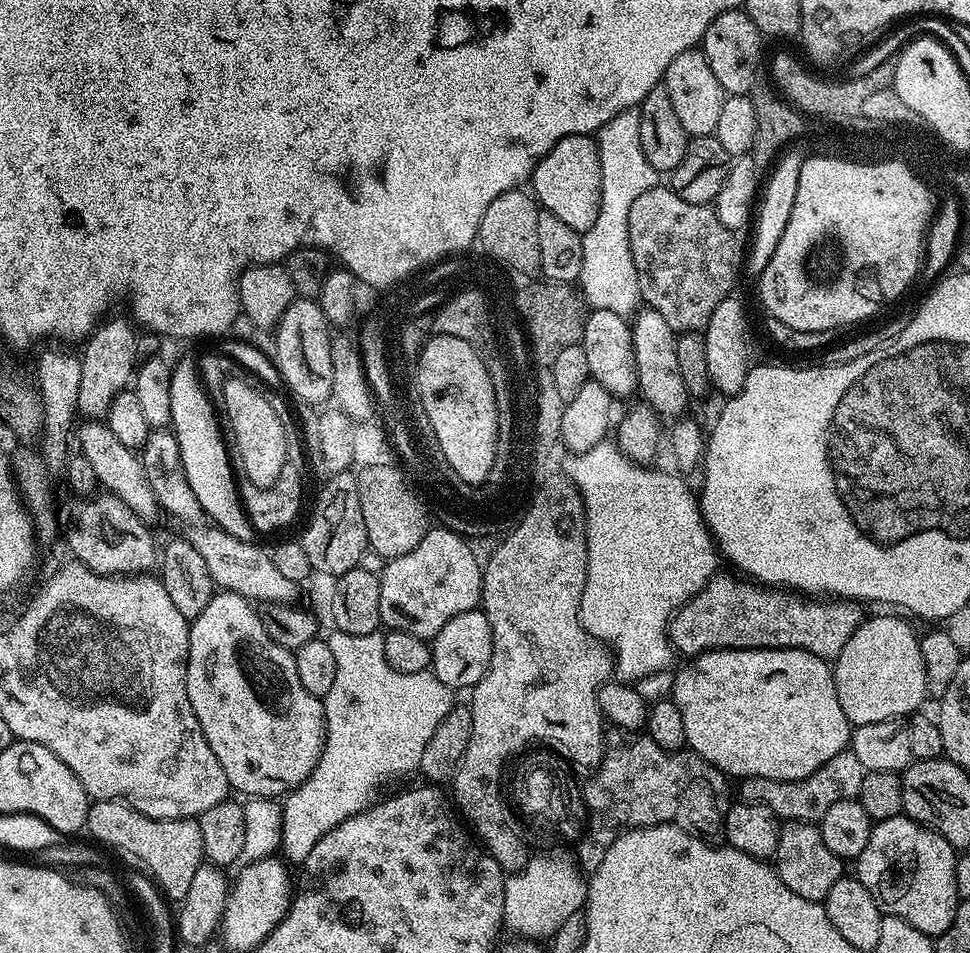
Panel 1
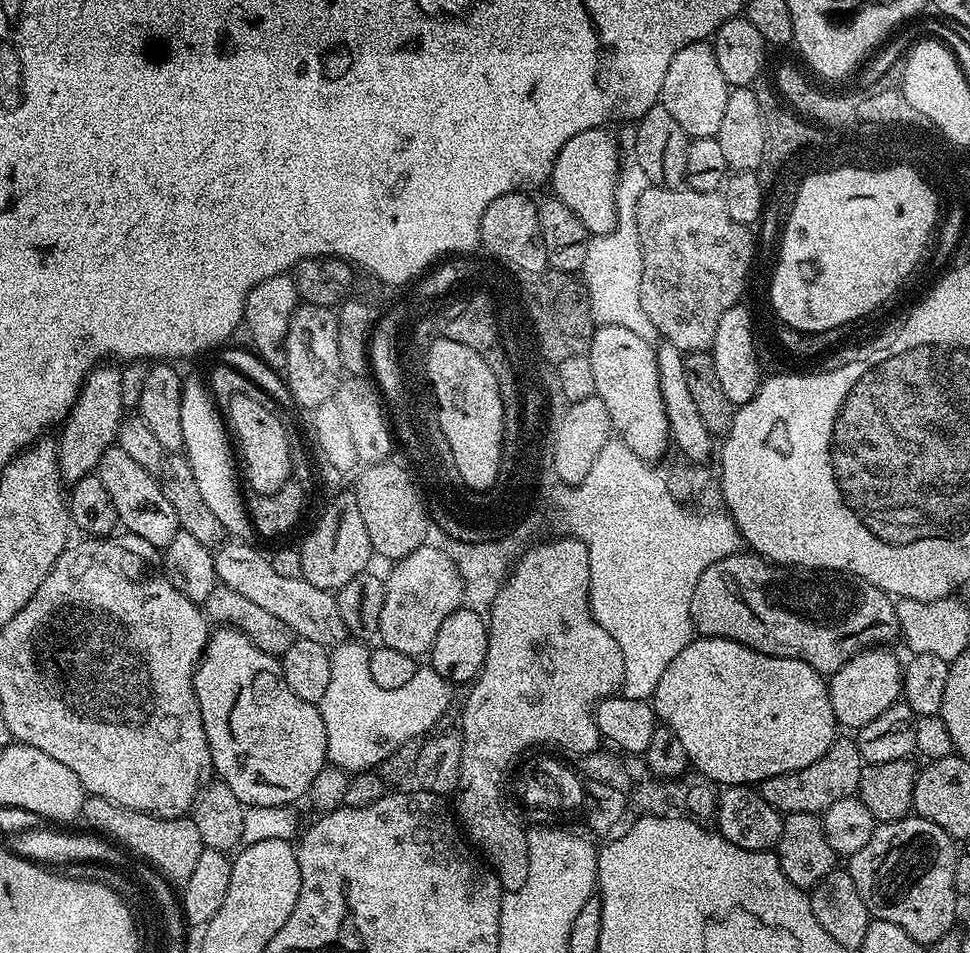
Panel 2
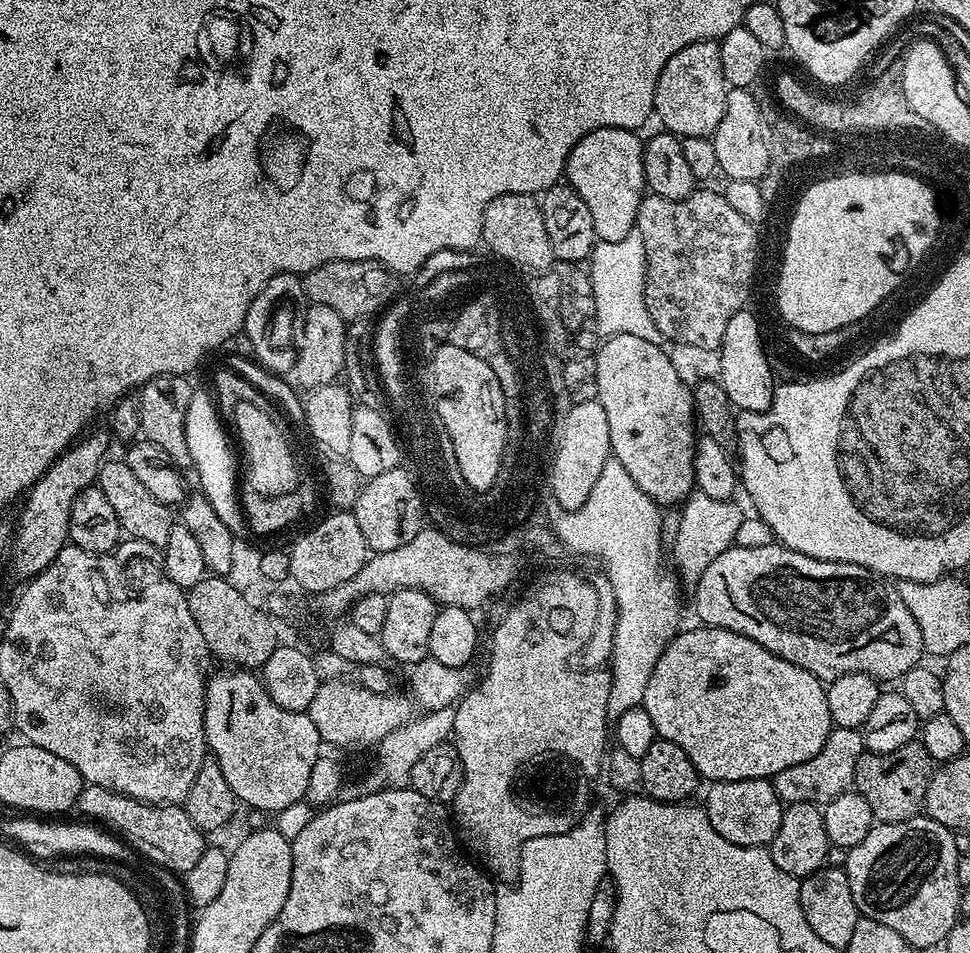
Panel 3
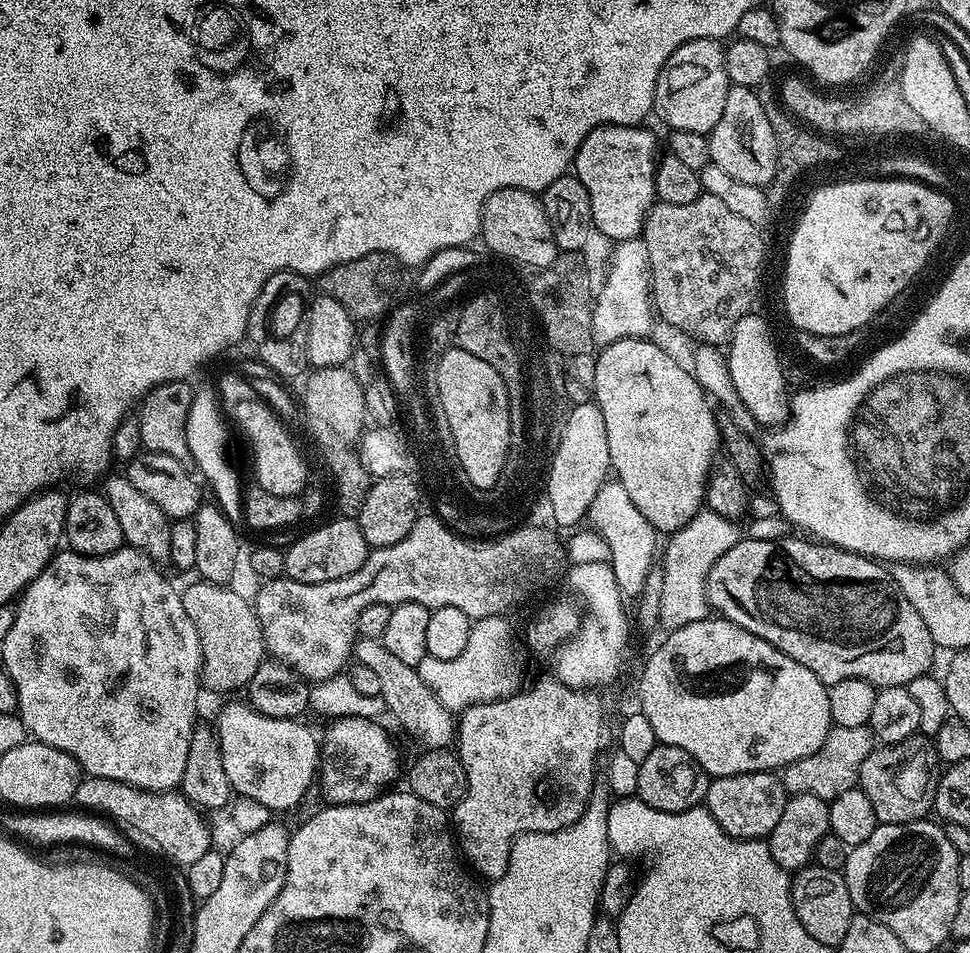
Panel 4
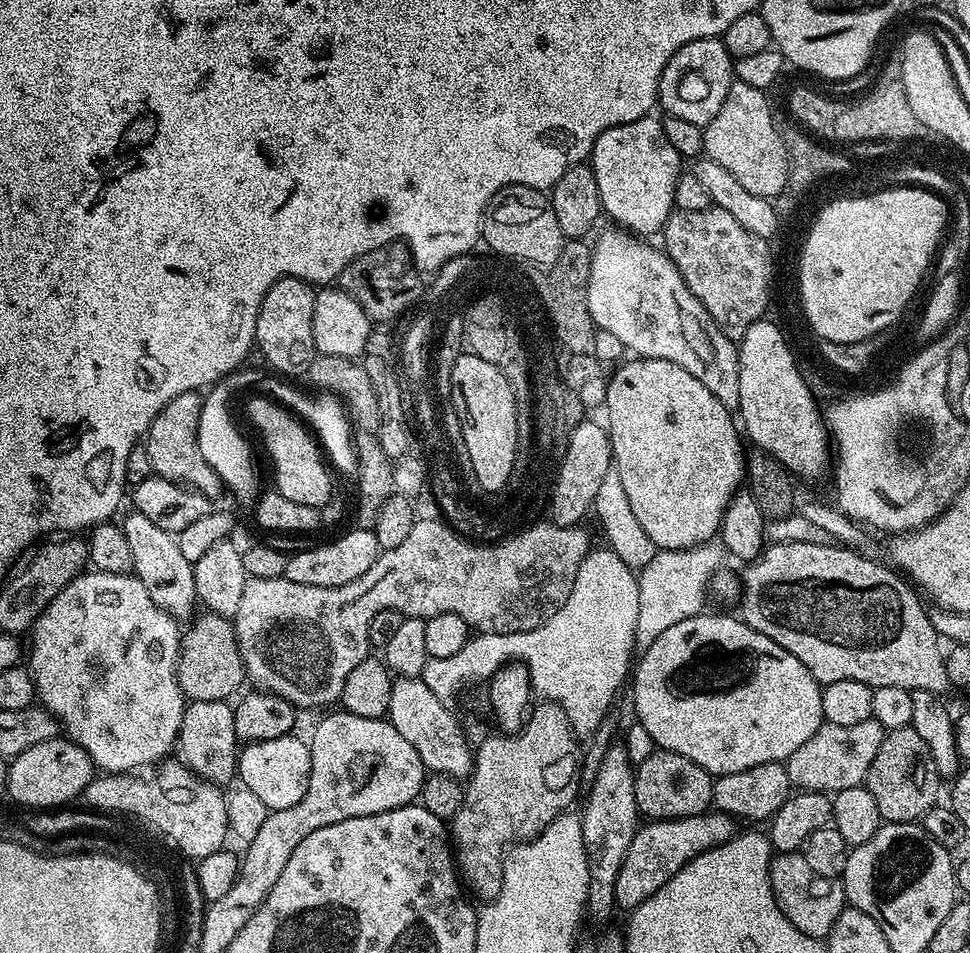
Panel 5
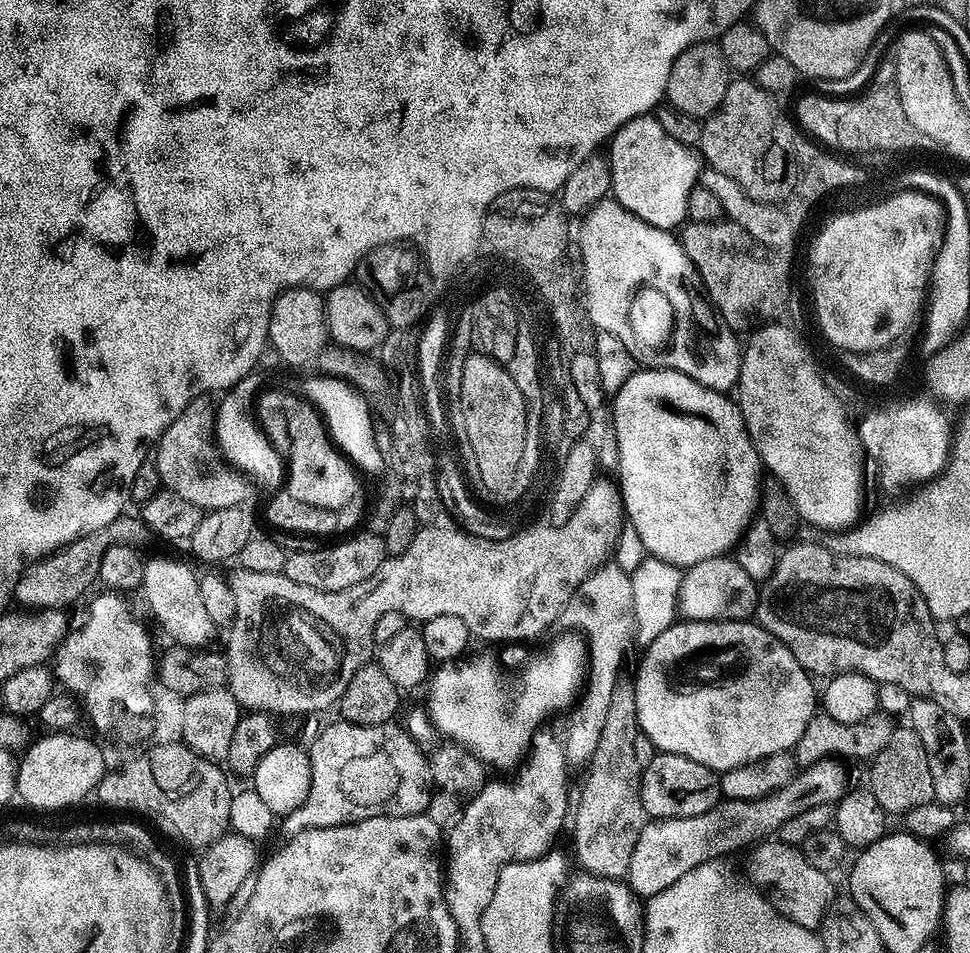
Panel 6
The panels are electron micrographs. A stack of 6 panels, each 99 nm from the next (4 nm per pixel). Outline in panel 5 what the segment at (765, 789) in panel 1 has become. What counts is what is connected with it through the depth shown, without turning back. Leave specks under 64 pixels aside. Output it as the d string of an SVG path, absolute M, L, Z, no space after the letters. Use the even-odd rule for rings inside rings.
M876 720L858 722L855 726L834 726L827 722L786 761L788 782L793 789L805 792L835 794L842 790L859 788L867 781L870 762L882 746L886 730Z

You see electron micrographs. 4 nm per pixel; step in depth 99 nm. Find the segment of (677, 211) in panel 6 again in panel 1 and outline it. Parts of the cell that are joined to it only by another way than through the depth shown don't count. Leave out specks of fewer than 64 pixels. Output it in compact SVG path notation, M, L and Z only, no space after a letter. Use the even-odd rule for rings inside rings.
M591 135L567 136L559 140L538 162L530 177L531 191L543 211L562 218L570 230L583 233L594 226L600 209L602 170L600 169L600 148Z

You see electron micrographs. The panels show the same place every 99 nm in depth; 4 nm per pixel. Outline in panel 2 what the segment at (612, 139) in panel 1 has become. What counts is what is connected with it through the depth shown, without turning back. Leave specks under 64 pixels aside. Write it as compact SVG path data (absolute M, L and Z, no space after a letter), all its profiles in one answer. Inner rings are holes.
M628 162L621 167L620 178L616 181L616 225L610 234L589 239L582 280L587 285L590 310L597 325L626 326L626 330L634 330L638 338L652 342L658 333L654 322L646 318L646 310L642 310L642 250L636 221L638 198L642 198L649 186L642 166Z

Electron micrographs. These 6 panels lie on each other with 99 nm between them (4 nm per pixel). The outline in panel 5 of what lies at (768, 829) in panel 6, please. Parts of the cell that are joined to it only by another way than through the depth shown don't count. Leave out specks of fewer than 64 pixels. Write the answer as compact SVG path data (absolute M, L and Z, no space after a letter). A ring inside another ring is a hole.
M709 810L697 816L687 816L681 820L652 820L640 826L634 834L633 841L614 882L616 894L616 908L631 910L640 905L646 898L650 898L682 866L686 866L695 856L710 850L737 835L737 821L719 810Z

